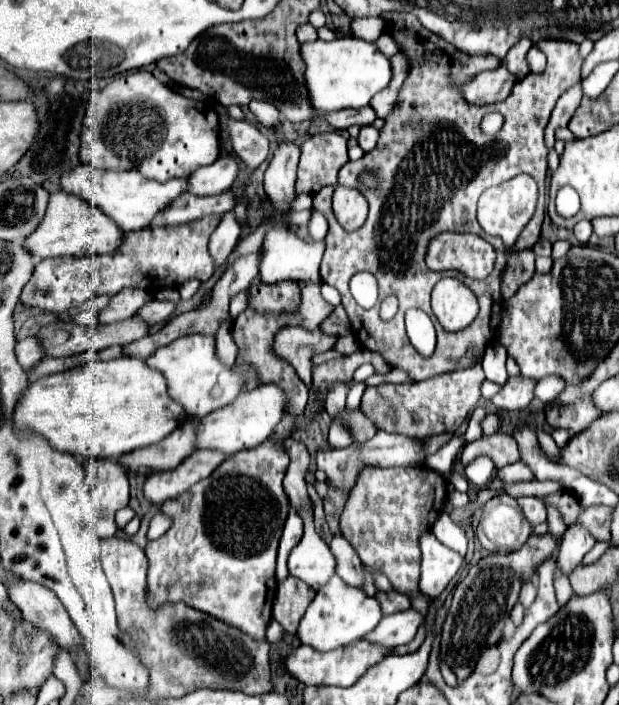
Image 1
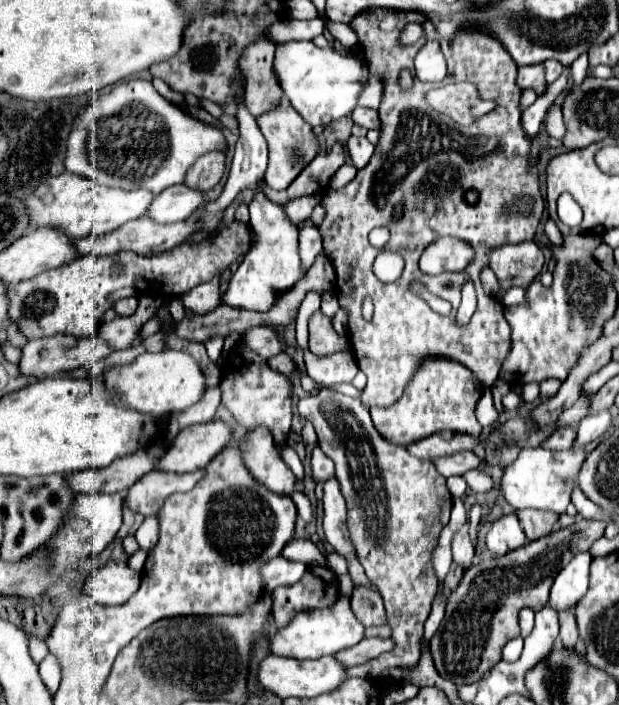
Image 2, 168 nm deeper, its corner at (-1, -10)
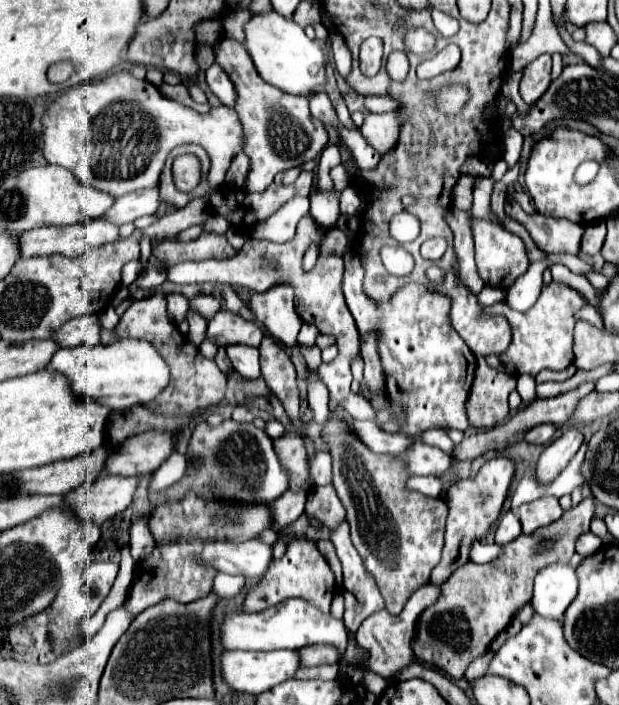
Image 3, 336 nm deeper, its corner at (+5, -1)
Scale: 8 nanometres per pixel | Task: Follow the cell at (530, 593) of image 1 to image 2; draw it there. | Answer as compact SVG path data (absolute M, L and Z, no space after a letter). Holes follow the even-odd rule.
M522 608L520 610L520 628L522 628L522 638L526 638L532 628L534 628L534 610L532 608Z

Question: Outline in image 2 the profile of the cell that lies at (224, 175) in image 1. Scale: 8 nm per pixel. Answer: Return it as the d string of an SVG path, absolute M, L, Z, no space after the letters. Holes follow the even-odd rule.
M178 184L174 188L166 188L164 192L160 192L156 198L154 198L154 204L150 206L150 212L146 216L150 216L152 220L158 220L158 222L178 222L178 220L186 220L192 216L194 210L198 210L200 206L206 204L206 192L202 190L194 190L194 188L188 188L186 184Z

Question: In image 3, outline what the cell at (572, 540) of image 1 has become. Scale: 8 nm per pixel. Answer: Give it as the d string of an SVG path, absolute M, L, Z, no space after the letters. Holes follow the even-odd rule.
M568 563L544 567L534 581L532 607L540 617L560 619L578 591L578 579Z

